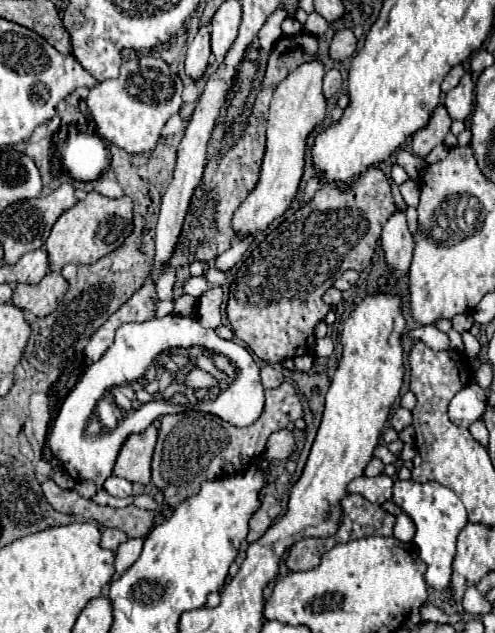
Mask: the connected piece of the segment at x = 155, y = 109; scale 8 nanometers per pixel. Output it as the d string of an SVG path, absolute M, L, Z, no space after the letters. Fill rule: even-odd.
M143 56L121 66L119 78L99 82L91 88L87 108L97 124L97 134L129 154L151 152L161 136L163 124L181 108L181 78L161 58Z

